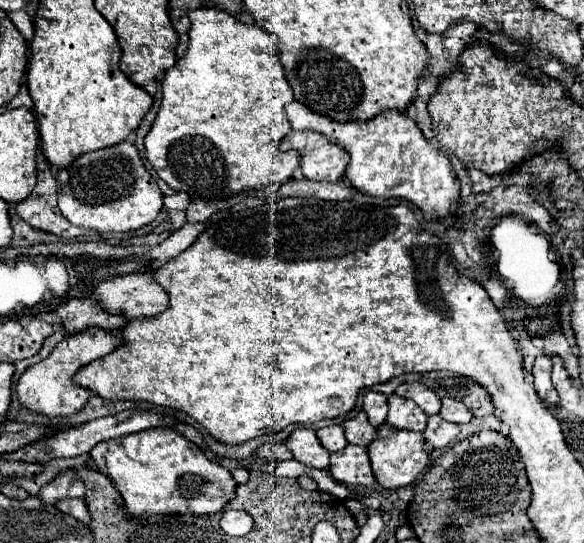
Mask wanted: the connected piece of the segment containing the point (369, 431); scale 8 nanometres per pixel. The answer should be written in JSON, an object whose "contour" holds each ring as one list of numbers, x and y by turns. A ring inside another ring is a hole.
{"contour":[[359,411,353,419,347,419,341,423,345,429,345,439,351,445,369,445,369,441,375,439,375,427,369,425,367,415]]}

